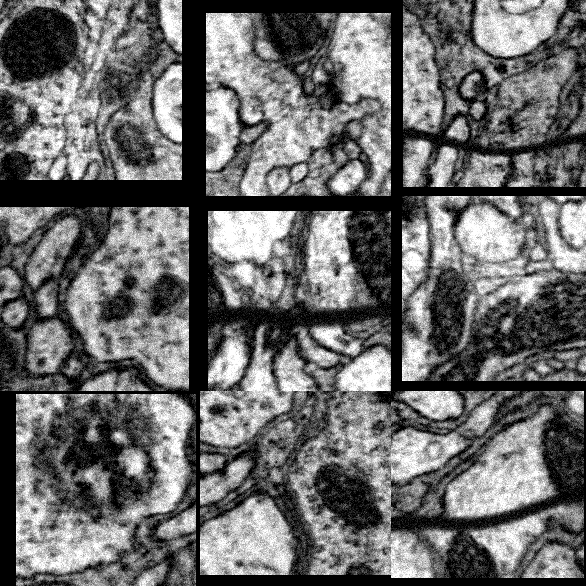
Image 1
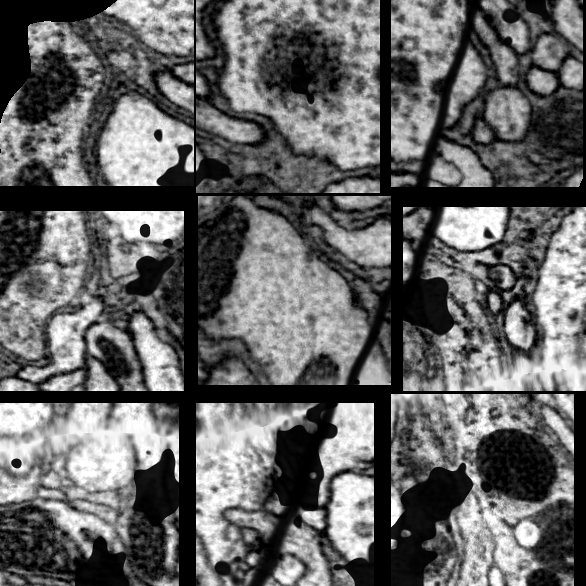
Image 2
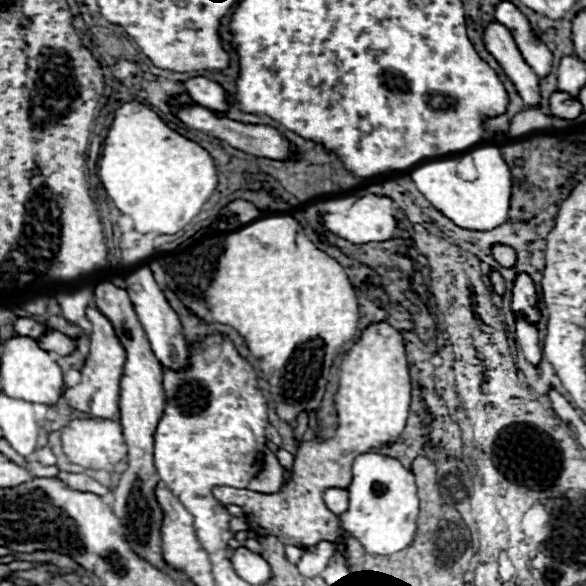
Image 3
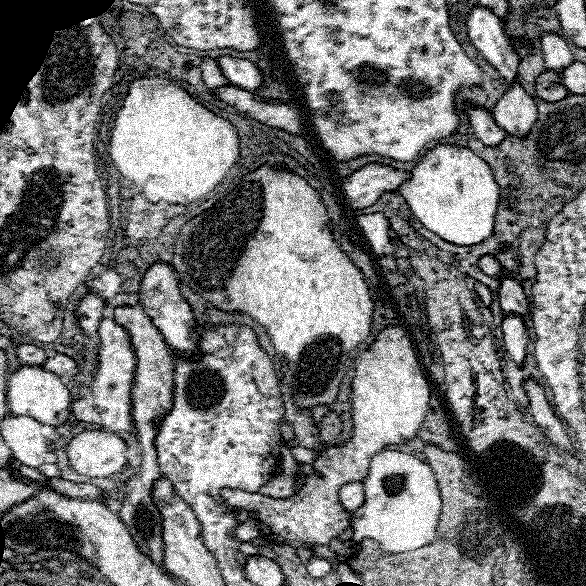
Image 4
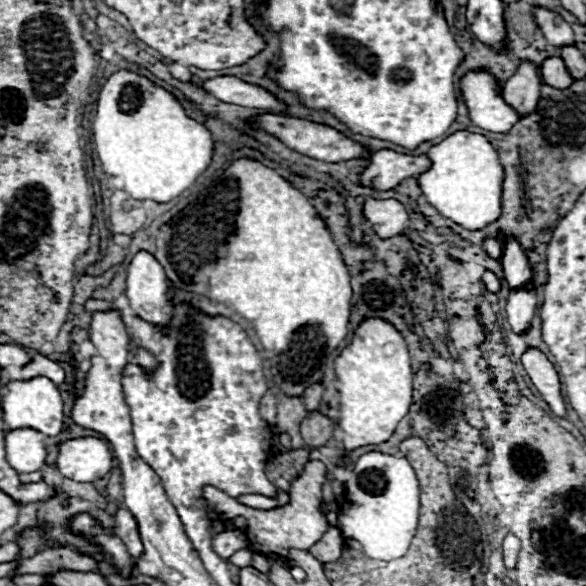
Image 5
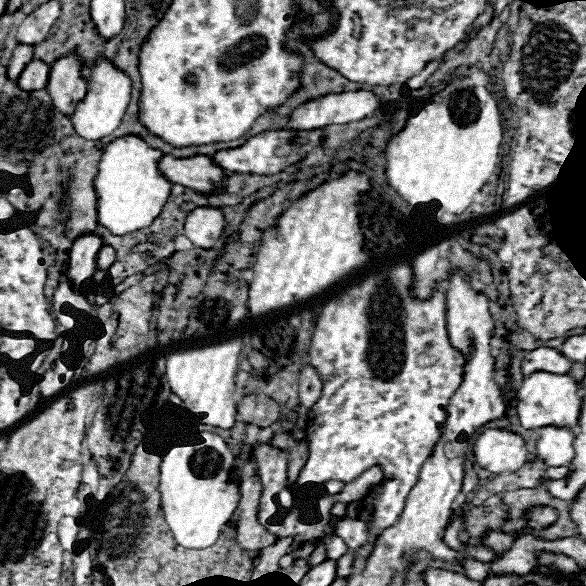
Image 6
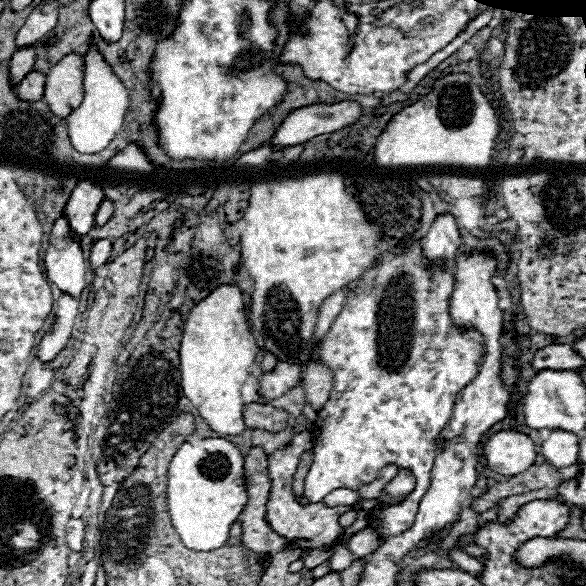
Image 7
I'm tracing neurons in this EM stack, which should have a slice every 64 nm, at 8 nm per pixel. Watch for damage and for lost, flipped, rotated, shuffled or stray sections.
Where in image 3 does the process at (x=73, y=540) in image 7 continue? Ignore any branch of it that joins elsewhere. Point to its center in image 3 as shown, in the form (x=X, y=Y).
(x=506, y=568)

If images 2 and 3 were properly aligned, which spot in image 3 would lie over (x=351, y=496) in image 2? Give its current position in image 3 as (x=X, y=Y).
(x=373, y=482)

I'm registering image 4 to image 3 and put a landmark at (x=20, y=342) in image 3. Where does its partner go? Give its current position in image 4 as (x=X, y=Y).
(x=30, y=365)

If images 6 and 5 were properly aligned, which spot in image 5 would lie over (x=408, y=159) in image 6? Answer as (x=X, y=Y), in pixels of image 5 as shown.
(x=187, y=139)

